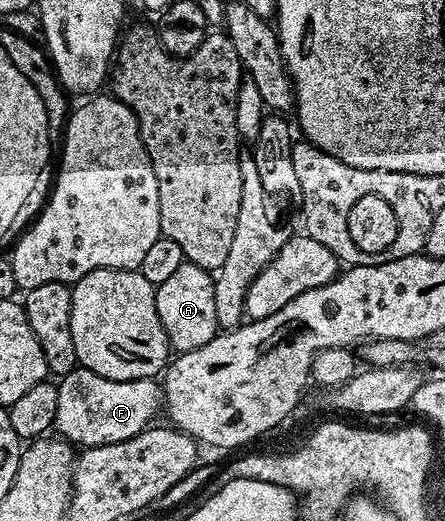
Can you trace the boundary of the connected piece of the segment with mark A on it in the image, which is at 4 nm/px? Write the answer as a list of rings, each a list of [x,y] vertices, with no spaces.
[[[183,261],[181,268],[165,280],[165,284],[155,287],[155,303],[157,316],[167,333],[167,343],[172,351],[184,354],[193,348],[201,348],[201,344],[209,344],[221,327],[217,320],[217,303],[213,300],[215,279],[197,264]]]

